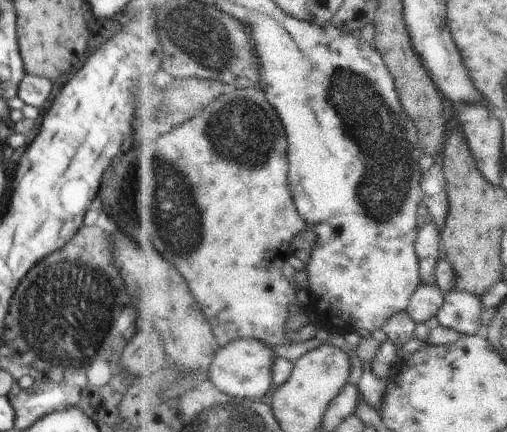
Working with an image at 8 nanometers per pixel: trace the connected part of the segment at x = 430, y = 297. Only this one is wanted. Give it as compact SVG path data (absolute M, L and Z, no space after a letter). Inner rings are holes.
M436 284L436 286L420 285L407 310L410 311L414 322L424 324L439 316L446 298L447 295L442 292L439 284Z

